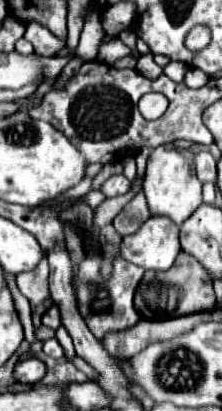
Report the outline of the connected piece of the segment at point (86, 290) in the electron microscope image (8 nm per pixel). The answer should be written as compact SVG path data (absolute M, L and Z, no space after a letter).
M97 251L97 255L87 255L83 257L83 261L79 263L79 273L73 279L73 287L75 287L75 295L77 295L77 303L79 303L79 311L81 317L85 319L89 331L101 339L107 331L123 331L133 327L139 321L139 313L133 307L133 293L145 273L143 267L137 267L121 257L113 259L113 273L109 279L101 277L101 251Z

